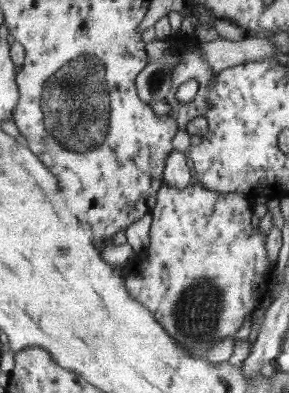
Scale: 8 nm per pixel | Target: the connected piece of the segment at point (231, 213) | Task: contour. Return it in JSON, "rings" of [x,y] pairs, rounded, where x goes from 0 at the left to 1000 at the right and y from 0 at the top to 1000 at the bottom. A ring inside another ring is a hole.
{"rings":[[[692,463],[644,481],[557,476],[543,524],[526,532],[526,578],[519,578],[519,623],[509,628],[505,664],[478,664],[457,684],[457,664],[436,679],[436,725],[450,751],[498,771],[547,822],[595,852],[630,883],[682,911],[706,911],[713,893],[751,868],[810,852],[844,807],[879,781],[879,735],[886,756],[924,746],[927,651],[920,601],[875,570],[872,524],[862,504],[820,489],[727,489]]]}

